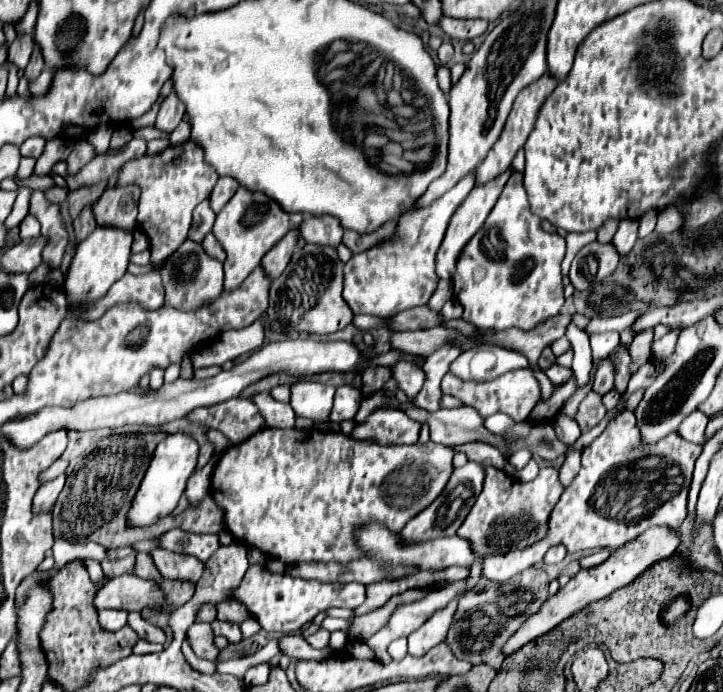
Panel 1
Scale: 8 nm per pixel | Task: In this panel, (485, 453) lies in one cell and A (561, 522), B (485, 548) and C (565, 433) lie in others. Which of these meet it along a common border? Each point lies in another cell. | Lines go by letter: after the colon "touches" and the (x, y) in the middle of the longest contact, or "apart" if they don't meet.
A: apart
B: touches (494, 467)
C: apart

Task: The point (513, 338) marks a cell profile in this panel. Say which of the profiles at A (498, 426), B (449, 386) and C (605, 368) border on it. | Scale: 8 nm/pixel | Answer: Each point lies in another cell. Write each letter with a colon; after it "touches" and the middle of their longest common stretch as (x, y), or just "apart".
A: apart
B: touches (538, 382)
C: apart

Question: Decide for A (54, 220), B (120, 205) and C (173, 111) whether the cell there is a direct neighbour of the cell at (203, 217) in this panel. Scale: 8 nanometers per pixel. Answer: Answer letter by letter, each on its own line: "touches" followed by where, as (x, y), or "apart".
A: apart
B: apart
C: apart

